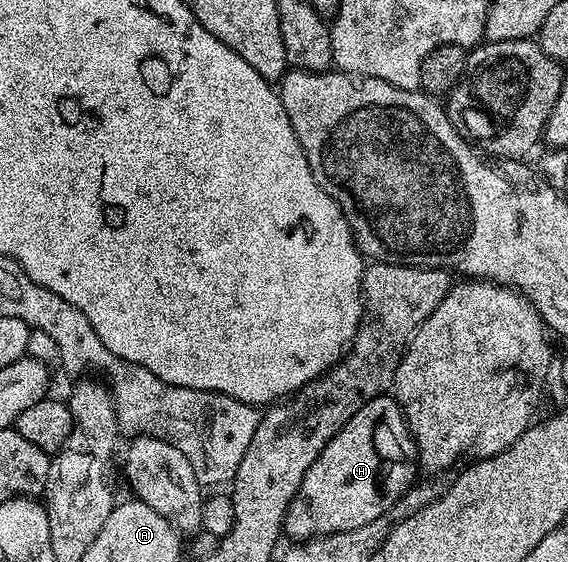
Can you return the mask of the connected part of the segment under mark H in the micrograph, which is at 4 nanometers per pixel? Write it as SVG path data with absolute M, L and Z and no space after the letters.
M383 395L365 401L350 418L342 422L341 429L324 447L321 455L310 464L284 518L284 533L290 539L321 537L324 533L352 531L352 527L364 527L376 519L390 505L403 500L406 488L414 481L416 457L412 452L412 438L406 428L402 406L393 396Z

